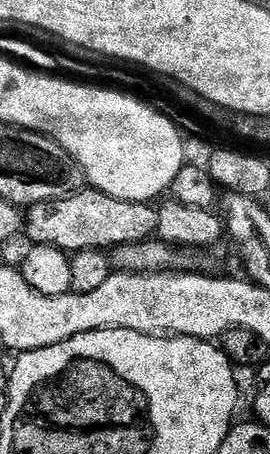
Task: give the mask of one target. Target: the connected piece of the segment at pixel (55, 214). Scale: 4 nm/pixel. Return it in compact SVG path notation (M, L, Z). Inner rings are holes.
M85 187L69 197L31 206L26 213L26 233L28 229L32 245L57 245L69 254L83 249L115 251L119 245L153 240L159 218L160 211L155 204L114 199L96 189Z

